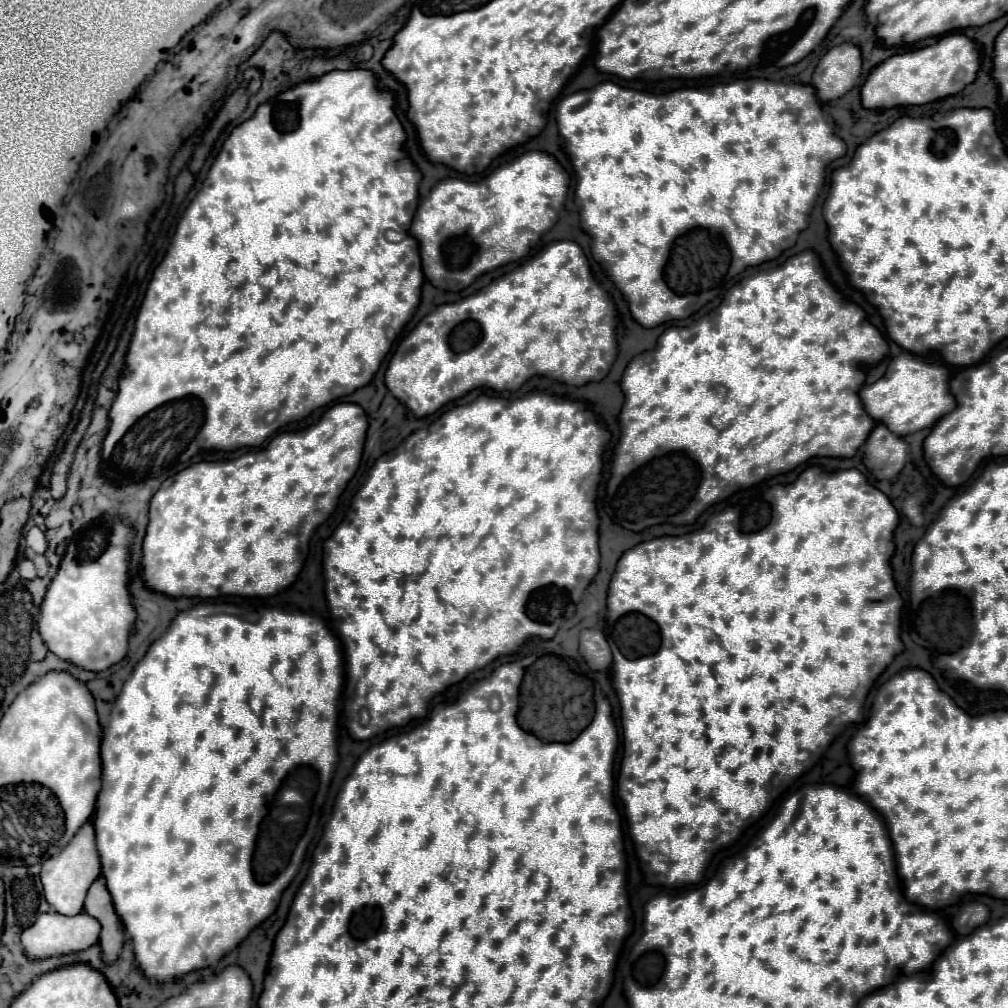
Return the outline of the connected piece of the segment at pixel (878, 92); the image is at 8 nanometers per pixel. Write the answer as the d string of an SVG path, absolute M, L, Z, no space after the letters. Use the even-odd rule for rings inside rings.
M964 34L942 36L936 44L924 46L918 50L908 50L902 54L894 54L876 66L866 84L862 86L862 104L864 108L892 108L906 104L928 104L938 98L946 98L964 90L964 86L976 80L982 58L980 48L974 40ZM960 70L960 84L958 84Z

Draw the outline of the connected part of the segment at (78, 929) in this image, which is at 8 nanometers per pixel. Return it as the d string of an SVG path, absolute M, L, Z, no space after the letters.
M46 912L38 916L34 926L22 932L22 944L30 958L50 958L50 956L68 954L68 952L80 952L98 942L100 928L102 926L98 924L98 920L94 920L94 916L86 916L86 912L80 912L76 916L62 916L58 912Z

